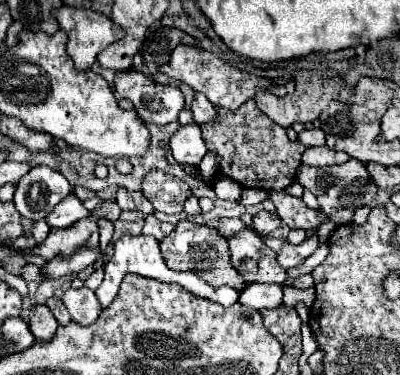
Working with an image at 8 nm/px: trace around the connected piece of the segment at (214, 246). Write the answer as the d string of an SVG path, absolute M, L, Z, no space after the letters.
M181 220L177 224L177 228L171 232L171 236L167 236L161 242L161 252L171 270L191 270L191 272L199 274L199 278L203 278L213 288L223 285L231 286L239 291L245 288L246 283L243 276L229 262L227 240L215 228L207 228L201 224Z

